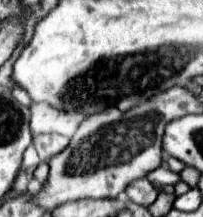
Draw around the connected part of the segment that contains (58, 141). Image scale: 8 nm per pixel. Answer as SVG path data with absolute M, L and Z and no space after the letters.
M44 134L44 136L38 136L34 142L38 148L40 160L48 162L52 156L56 156L60 150L64 150L70 140L66 136L58 136L58 134Z

